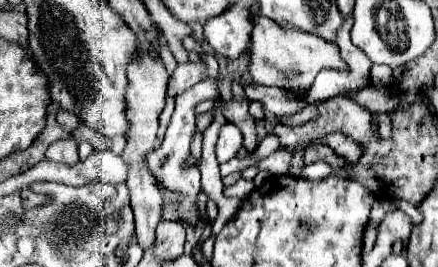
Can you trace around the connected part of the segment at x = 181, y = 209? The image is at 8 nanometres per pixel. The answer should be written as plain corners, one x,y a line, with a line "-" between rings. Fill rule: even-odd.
208,77
208,79
200,81
198,85
194,85
192,89
188,89
186,93
178,95
176,97
176,109
172,113
170,125
166,129
166,135
164,135
160,147
154,147
144,157
144,163
146,163
148,171
156,177
156,181
160,181
170,191
176,191
176,193
184,195
184,199
180,203
164,202
162,206
163,220
184,221
190,227
196,226
198,222
197,194
201,188
200,171
198,171
196,165
190,165
190,145
194,141
194,133
198,131
198,127
196,127
196,111
194,109
196,109
198,103
218,97
220,83
222,83
222,77
216,77
216,79

